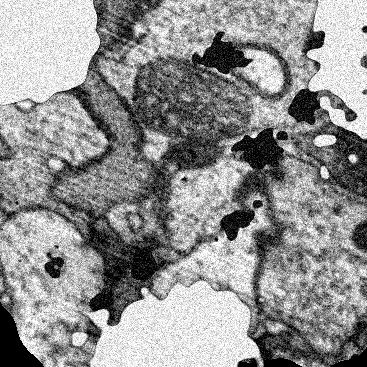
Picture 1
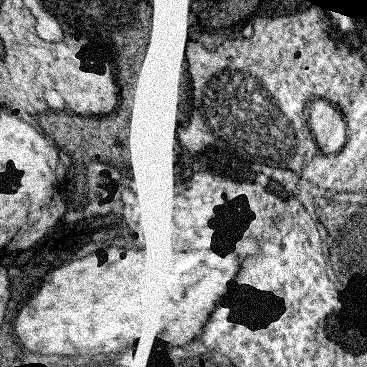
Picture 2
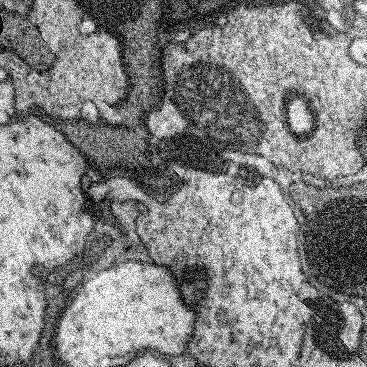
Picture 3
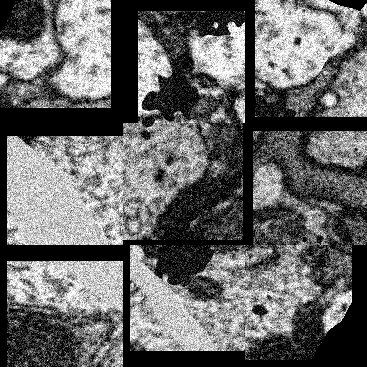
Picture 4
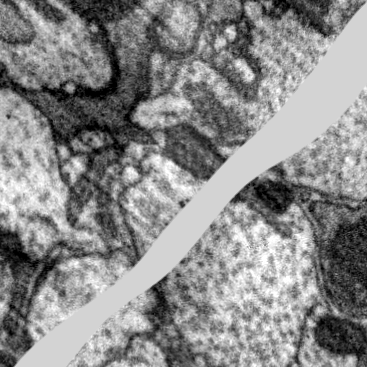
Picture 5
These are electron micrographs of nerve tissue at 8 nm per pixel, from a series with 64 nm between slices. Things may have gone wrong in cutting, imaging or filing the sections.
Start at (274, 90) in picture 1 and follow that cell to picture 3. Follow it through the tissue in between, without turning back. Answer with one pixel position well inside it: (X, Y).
(299, 114)

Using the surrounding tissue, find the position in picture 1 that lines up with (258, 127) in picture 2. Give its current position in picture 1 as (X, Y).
(202, 105)

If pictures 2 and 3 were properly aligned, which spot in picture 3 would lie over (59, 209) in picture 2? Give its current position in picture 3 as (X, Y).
(84, 220)

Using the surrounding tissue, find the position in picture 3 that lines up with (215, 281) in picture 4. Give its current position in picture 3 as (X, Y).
(287, 111)

